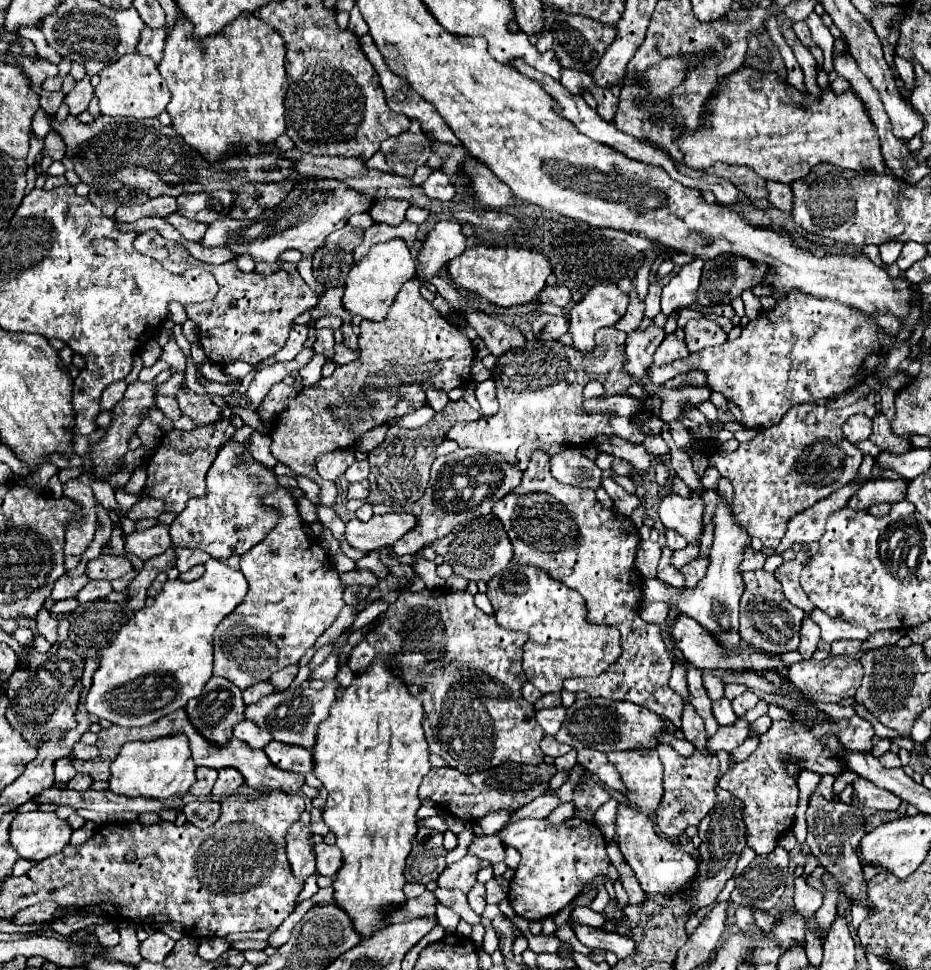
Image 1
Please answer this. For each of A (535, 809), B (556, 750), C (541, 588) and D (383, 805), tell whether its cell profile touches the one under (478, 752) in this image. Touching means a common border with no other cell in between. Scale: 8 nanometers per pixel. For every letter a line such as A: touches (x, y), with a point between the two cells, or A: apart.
A: apart
B: touches (540, 746)
C: touches (522, 646)
D: touches (409, 692)

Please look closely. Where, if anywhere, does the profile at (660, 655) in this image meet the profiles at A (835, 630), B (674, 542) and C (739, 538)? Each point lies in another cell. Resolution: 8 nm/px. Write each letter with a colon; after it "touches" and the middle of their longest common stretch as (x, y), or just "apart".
A: apart
B: apart
C: touches (642, 591)

